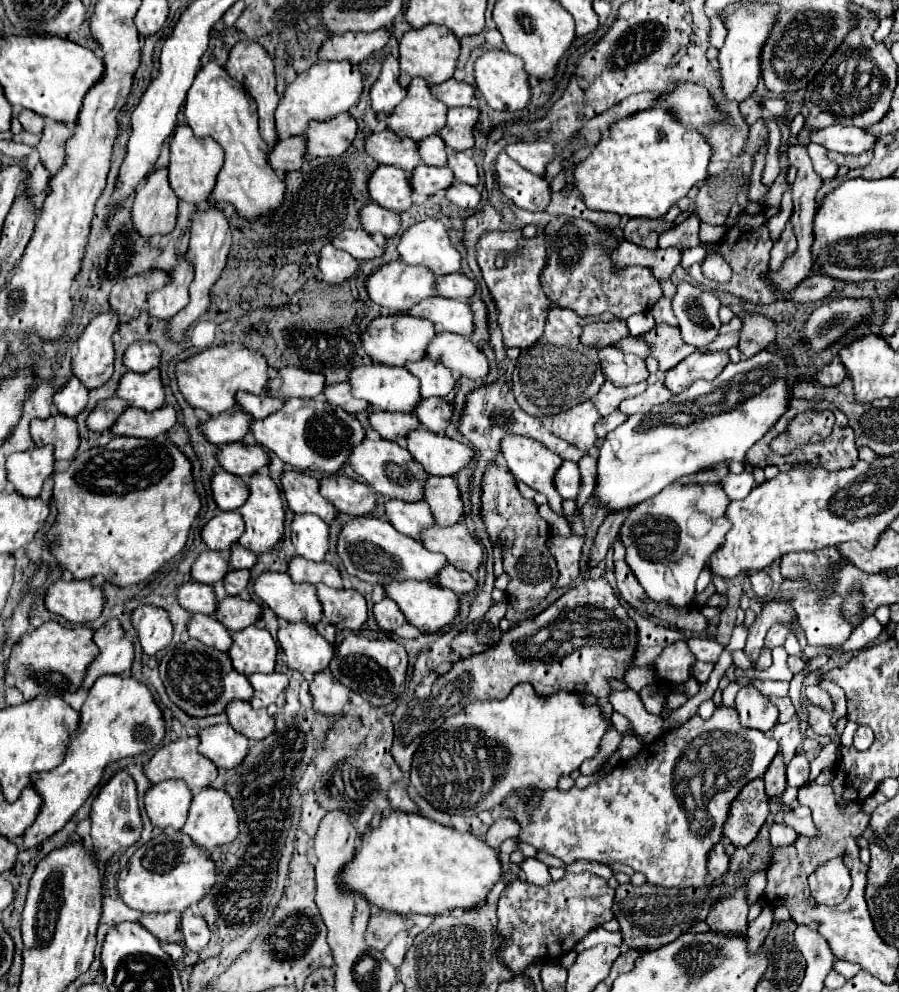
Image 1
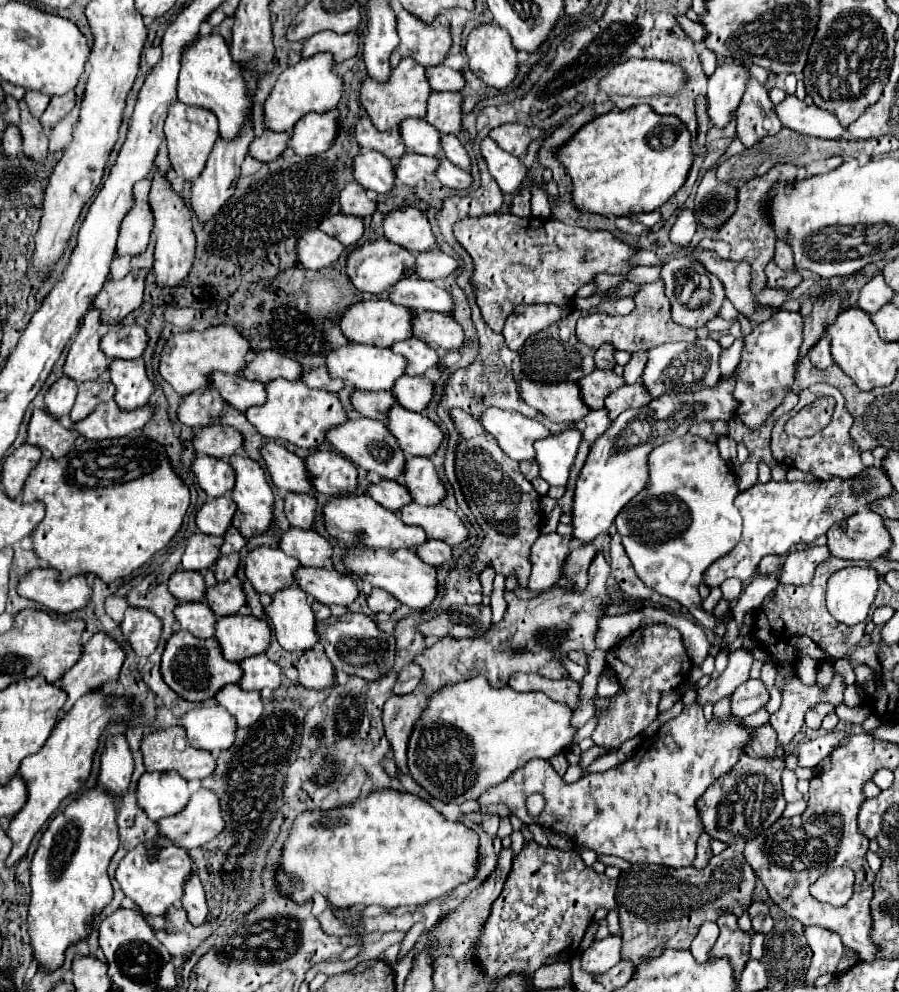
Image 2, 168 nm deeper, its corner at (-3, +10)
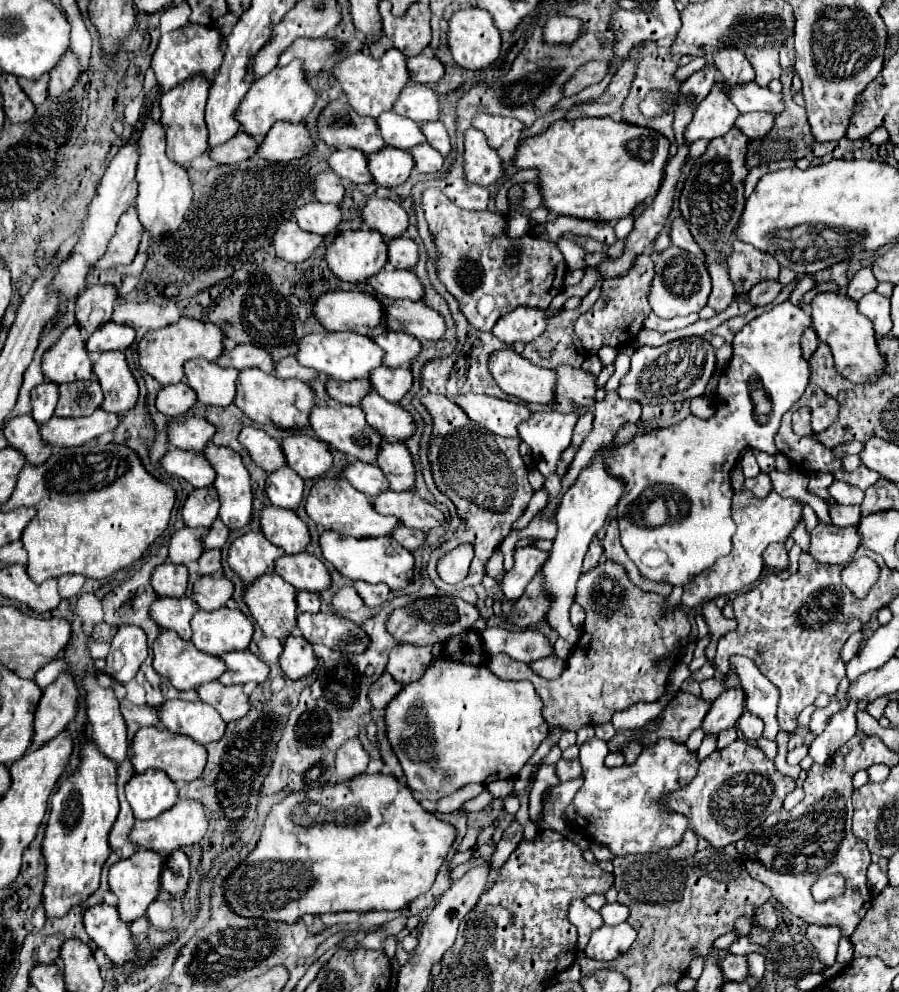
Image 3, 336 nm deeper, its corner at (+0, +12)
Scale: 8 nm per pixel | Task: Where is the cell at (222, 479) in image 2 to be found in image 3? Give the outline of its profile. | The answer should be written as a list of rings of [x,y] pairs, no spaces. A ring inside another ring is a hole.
[[[170,448],[162,458],[166,472],[184,478],[194,488],[208,488],[216,480],[216,470],[202,452],[186,452]]]

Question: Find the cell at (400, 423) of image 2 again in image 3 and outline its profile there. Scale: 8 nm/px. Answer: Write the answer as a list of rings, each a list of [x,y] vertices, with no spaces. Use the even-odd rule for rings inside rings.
[[[374,390],[364,398],[362,410],[366,412],[366,420],[372,428],[376,428],[384,440],[400,440],[406,442],[416,432],[416,420],[410,412],[406,412],[400,404],[392,404],[380,398]]]

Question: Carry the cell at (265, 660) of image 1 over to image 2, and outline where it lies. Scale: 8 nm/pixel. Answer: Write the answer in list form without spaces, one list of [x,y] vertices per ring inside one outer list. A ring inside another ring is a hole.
[[[223,616],[215,622],[213,636],[223,652],[223,658],[229,662],[241,662],[247,656],[265,652],[271,642],[271,630],[265,620],[249,616]]]

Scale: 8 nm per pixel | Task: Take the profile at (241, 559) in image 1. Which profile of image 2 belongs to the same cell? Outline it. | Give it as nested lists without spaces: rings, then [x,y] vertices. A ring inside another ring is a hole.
[[[229,526],[225,536],[223,536],[223,546],[219,548],[221,554],[231,554],[231,552],[239,552],[245,546],[245,538],[237,532],[237,528]]]

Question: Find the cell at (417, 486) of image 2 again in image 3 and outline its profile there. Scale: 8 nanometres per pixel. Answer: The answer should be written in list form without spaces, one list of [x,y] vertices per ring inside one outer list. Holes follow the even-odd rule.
[[[384,442],[384,448],[380,450],[380,458],[376,460],[376,464],[388,478],[392,490],[414,490],[416,468],[412,454],[404,442]]]

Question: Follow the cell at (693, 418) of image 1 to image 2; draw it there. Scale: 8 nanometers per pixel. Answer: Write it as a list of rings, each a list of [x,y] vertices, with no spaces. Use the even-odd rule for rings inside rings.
[[[729,376],[721,378],[721,382],[713,388],[665,394],[651,400],[643,408],[621,412],[619,418],[607,428],[607,432],[593,442],[587,462],[577,478],[571,512],[573,538],[581,544],[591,544],[597,536],[609,530],[621,508],[647,486],[647,454],[651,452],[651,448],[685,436],[693,422],[731,420],[733,412],[739,406],[733,398],[733,388],[735,376]]]

